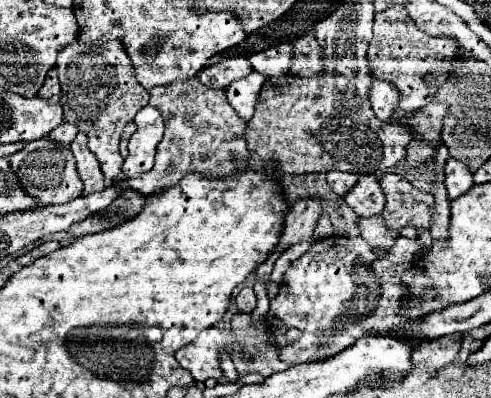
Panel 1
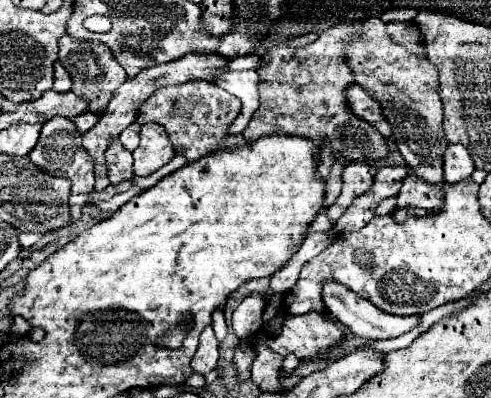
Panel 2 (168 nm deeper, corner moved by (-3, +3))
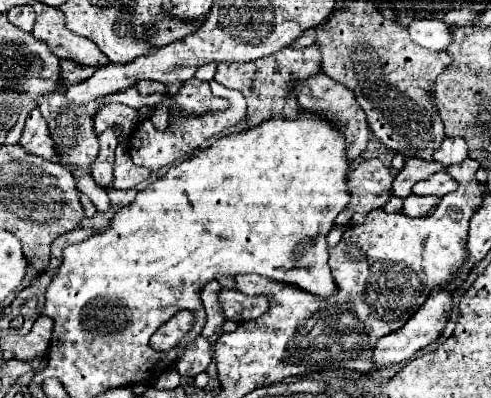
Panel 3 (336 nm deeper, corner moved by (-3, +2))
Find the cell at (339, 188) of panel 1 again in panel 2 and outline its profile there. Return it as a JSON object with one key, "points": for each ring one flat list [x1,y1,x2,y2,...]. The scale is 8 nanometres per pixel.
{"points":[[359,162,349,164,347,170,343,172,343,190,337,196,337,200,327,208,327,216,331,220,337,220,351,206,351,202,357,196,371,190,375,174,377,174,377,170,369,164,359,164]]}

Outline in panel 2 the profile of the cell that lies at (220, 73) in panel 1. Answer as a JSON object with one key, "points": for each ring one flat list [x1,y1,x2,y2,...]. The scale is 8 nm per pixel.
{"points":[[187,54,175,62,167,62,163,66,153,66,151,70,143,70,139,72,135,78,127,80,125,84,121,84,105,114,101,116,101,120,87,132,83,134,83,148,87,148,87,152,95,158,97,166,95,166,95,190,105,190,109,186,109,176,107,176,107,164,105,164,105,150,109,148,109,144,115,140,115,136,119,136,131,122,135,122,137,118,137,112,139,112,139,106,151,96,155,94,159,88,163,86,173,86,173,84,185,84,189,80,207,80,207,82,213,82,213,70,217,68,223,68,227,64,225,58,215,58,215,54]]}

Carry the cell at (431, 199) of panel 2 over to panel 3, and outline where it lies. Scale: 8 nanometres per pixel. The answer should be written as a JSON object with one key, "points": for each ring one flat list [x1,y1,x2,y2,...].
{"points":[[443,169,443,171,437,171,435,175,431,175,429,179,415,183,413,193,415,195,437,195,437,197,443,197,447,193,453,193,457,187,459,187,457,181,451,179,449,173]]}

